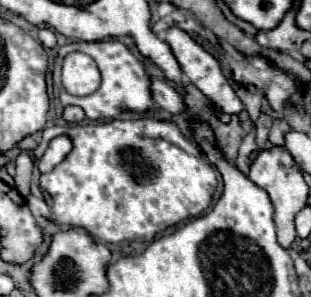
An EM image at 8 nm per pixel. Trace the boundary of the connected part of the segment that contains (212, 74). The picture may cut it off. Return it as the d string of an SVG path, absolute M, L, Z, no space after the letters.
M177 27L167 29L163 41L171 47L171 51L173 51L179 67L183 69L185 77L187 77L191 83L195 83L197 89L199 89L209 101L213 101L213 105L217 105L219 109L223 109L225 113L231 113L231 115L239 115L239 113L243 111L241 99L235 95L233 87L229 85L229 81L227 81L225 75L221 73L219 61L217 61L211 53L207 53L207 51L205 51L201 45L197 45L185 31L181 31L181 29L177 29Z

